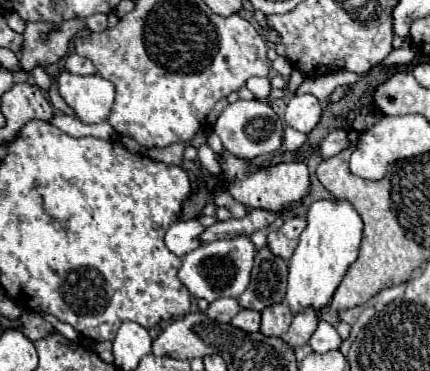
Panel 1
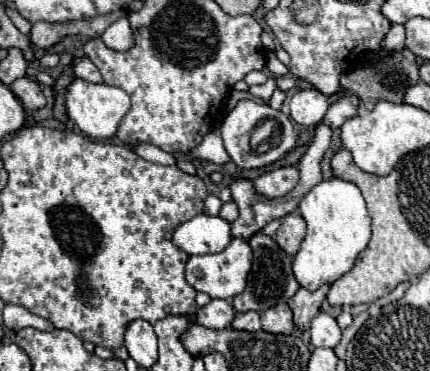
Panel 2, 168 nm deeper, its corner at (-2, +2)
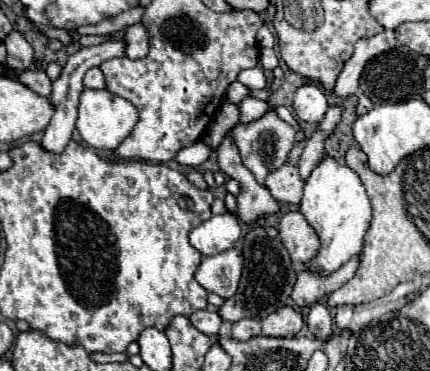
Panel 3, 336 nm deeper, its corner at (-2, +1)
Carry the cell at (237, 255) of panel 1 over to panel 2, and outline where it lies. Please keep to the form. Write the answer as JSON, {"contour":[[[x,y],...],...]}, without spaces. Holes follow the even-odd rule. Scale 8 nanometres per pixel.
{"contour":[[[234,238],[222,252],[190,256],[184,274],[186,274],[186,282],[196,292],[206,292],[210,298],[230,300],[234,296],[238,296],[240,292],[244,292],[250,266],[252,266],[252,248],[250,248],[250,244],[242,238]]]}

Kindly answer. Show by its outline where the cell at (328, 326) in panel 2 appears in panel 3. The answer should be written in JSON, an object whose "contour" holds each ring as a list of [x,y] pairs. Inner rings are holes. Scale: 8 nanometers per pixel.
{"contour":[[[316,303],[310,307],[310,313],[308,313],[308,319],[306,319],[310,331],[314,333],[316,339],[328,339],[334,331],[334,321],[328,313],[328,309],[322,305],[322,303]]]}

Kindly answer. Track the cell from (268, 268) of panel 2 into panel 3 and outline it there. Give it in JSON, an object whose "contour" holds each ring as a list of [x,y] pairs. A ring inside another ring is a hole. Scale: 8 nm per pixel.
{"contour":[[[254,225],[246,237],[244,237],[244,245],[242,245],[242,253],[244,253],[244,271],[242,271],[242,279],[240,285],[252,285],[252,299],[246,293],[244,287],[238,287],[236,295],[232,295],[230,299],[224,301],[224,305],[218,309],[218,315],[222,317],[222,321],[240,321],[244,317],[256,317],[256,319],[264,319],[270,313],[274,313],[276,309],[286,305],[286,299],[292,293],[294,281],[296,281],[296,273],[292,269],[292,261],[288,251],[284,249],[280,239],[272,239],[266,229],[262,225]]]}

